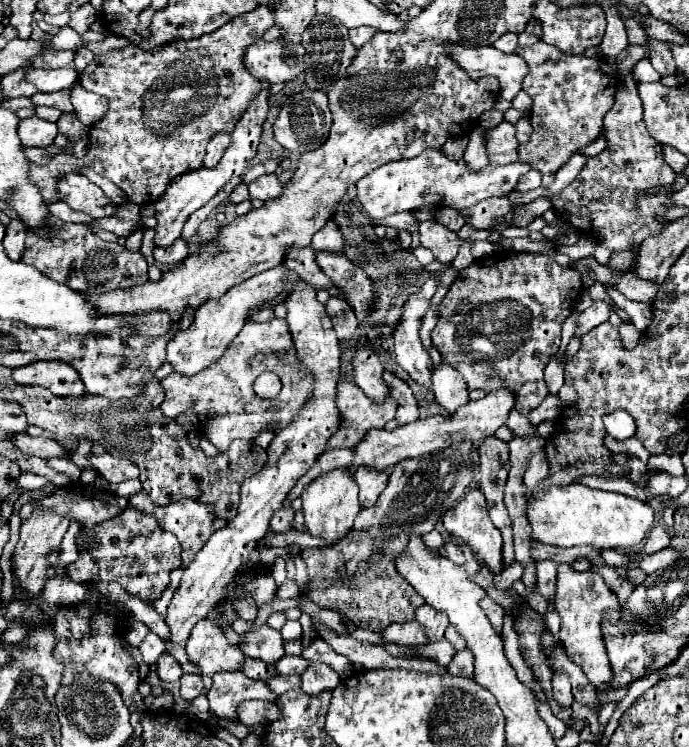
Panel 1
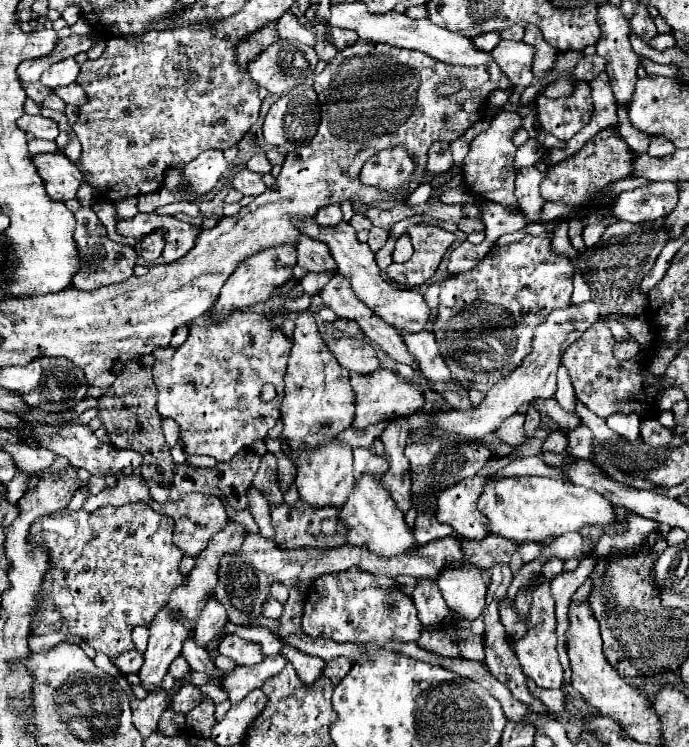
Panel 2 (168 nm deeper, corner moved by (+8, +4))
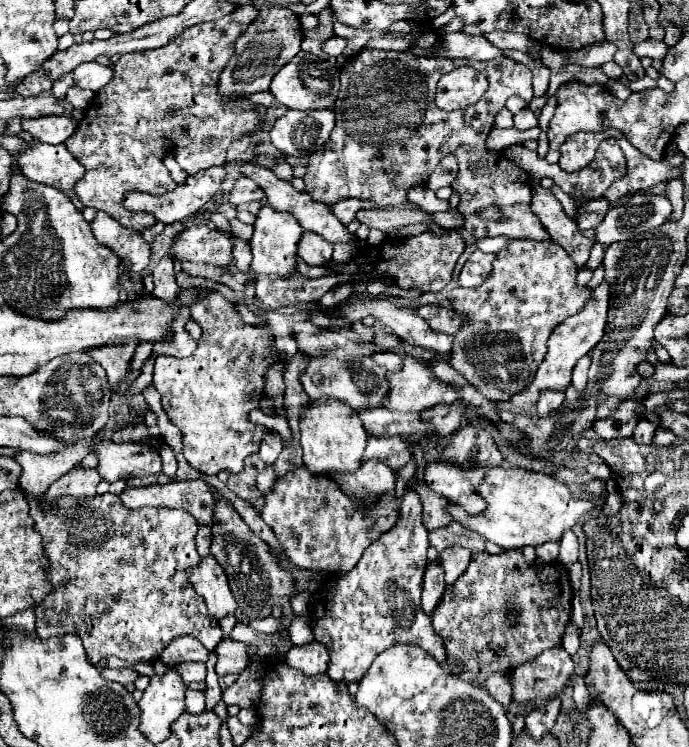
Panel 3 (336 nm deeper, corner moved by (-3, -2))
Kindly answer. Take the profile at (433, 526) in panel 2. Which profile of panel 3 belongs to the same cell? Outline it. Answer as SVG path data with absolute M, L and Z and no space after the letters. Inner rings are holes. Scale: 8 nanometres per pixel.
M415 480L415 492L419 492L419 498L423 502L423 524L429 532L451 524L451 516L445 510L447 500L443 496L431 492L423 480Z

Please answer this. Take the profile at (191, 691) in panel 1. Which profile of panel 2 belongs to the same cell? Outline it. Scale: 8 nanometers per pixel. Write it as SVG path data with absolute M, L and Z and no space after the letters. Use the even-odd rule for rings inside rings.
M184 684L172 698L172 708L174 712L182 712L182 714L188 714L198 702L200 702L200 688L196 688L194 684Z

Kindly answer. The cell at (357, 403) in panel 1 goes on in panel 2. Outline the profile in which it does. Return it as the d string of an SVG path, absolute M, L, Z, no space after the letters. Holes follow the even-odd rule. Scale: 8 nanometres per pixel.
M378 368L376 374L370 376L360 376L360 374L350 374L350 386L356 394L356 418L352 422L352 428L368 428L370 424L386 422L388 418L396 414L412 414L422 410L424 406L424 392L416 386L406 384L402 378L398 378L394 372Z

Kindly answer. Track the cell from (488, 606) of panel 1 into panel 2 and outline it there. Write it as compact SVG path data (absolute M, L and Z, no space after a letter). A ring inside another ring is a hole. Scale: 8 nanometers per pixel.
M448 566L436 578L450 610L476 620L486 606L486 586L476 568Z

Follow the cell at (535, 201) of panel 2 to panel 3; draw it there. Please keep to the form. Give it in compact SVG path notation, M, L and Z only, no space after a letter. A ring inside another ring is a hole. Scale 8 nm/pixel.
M535 184L531 208L551 234L551 240L563 246L577 266L583 266L589 260L589 252L595 240L581 236L581 230L573 220L567 218L567 214L561 208L561 202L553 196L553 192Z

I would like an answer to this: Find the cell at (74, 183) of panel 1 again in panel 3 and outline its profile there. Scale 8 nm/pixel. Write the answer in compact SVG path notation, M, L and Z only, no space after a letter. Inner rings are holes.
M31 142L27 144L25 150L21 150L15 156L15 166L23 172L23 176L31 182L39 182L39 184L47 184L53 186L57 190L73 190L75 182L83 178L85 168L71 156L71 152L67 152L65 144L43 144L43 142Z

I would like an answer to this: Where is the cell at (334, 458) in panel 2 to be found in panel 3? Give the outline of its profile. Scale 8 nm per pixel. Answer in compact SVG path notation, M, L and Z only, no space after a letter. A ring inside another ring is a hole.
M315 398L309 400L301 414L301 446L303 462L315 474L349 474L361 466L363 450L367 444L367 432L355 410L337 398Z

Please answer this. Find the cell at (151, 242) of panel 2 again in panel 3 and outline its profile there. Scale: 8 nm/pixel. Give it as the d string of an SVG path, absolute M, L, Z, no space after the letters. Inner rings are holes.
M163 258L155 266L155 270L153 270L153 282L155 282L153 296L159 296L161 300L167 300L167 302L175 302L175 296L179 294L181 288L175 282L175 272L173 272L171 258Z

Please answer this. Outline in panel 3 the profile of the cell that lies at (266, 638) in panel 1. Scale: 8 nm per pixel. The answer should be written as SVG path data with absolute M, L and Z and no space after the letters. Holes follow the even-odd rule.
M223 638L217 648L217 664L215 664L215 672L217 676L225 676L225 674L239 674L249 666L249 656L247 656L247 644L235 642L231 638Z

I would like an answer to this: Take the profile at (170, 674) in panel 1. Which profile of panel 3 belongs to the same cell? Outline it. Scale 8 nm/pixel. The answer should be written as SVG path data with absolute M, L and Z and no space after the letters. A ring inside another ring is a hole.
M183 662L177 666L177 672L181 676L181 680L185 684L191 684L191 682L203 682L205 676L207 676L207 668L205 664L199 664L199 662Z

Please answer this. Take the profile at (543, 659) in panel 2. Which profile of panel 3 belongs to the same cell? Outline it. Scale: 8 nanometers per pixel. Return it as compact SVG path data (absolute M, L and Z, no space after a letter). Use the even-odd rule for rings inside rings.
M559 646L545 650L535 660L521 664L513 676L513 702L543 702L563 694L573 674L573 660Z

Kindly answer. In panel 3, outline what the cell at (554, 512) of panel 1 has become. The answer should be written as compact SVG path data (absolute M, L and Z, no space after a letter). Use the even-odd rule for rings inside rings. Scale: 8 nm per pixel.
M497 466L485 472L483 482L475 488L477 496L483 496L487 508L479 516L471 516L459 508L459 504L447 504L453 522L481 534L485 540L497 544L501 550L519 550L523 546L541 546L545 542L561 540L561 534L575 526L575 522L593 510L593 502L575 500L567 486L541 472L529 472L523 468Z

